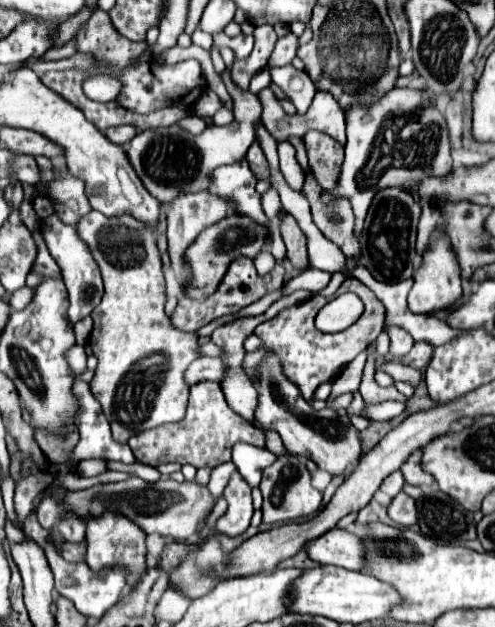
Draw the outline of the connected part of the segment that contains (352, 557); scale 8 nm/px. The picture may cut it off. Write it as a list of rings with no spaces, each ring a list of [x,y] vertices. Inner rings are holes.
[[[332,529],[318,537],[312,545],[306,545],[310,559],[320,565],[336,565],[352,571],[362,571],[368,563],[362,539],[346,529]]]

